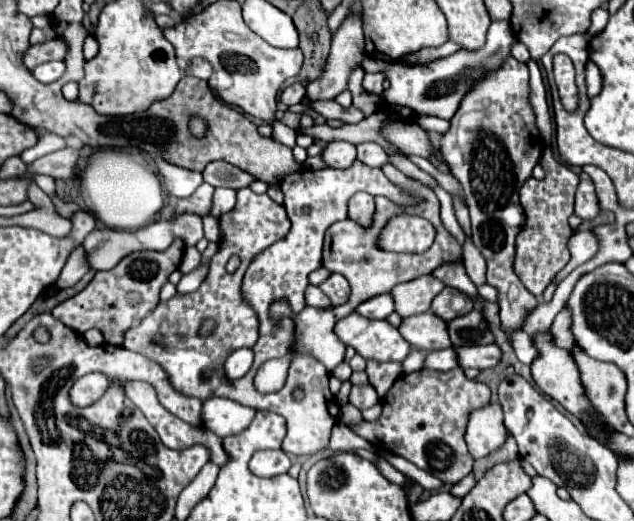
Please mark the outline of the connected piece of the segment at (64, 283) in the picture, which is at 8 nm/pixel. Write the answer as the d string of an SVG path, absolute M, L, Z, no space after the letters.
M79 247L71 253L71 259L65 263L55 287L57 289L73 287L87 271L89 271L89 265L87 265L87 259L85 259L85 251L83 251L83 247Z

